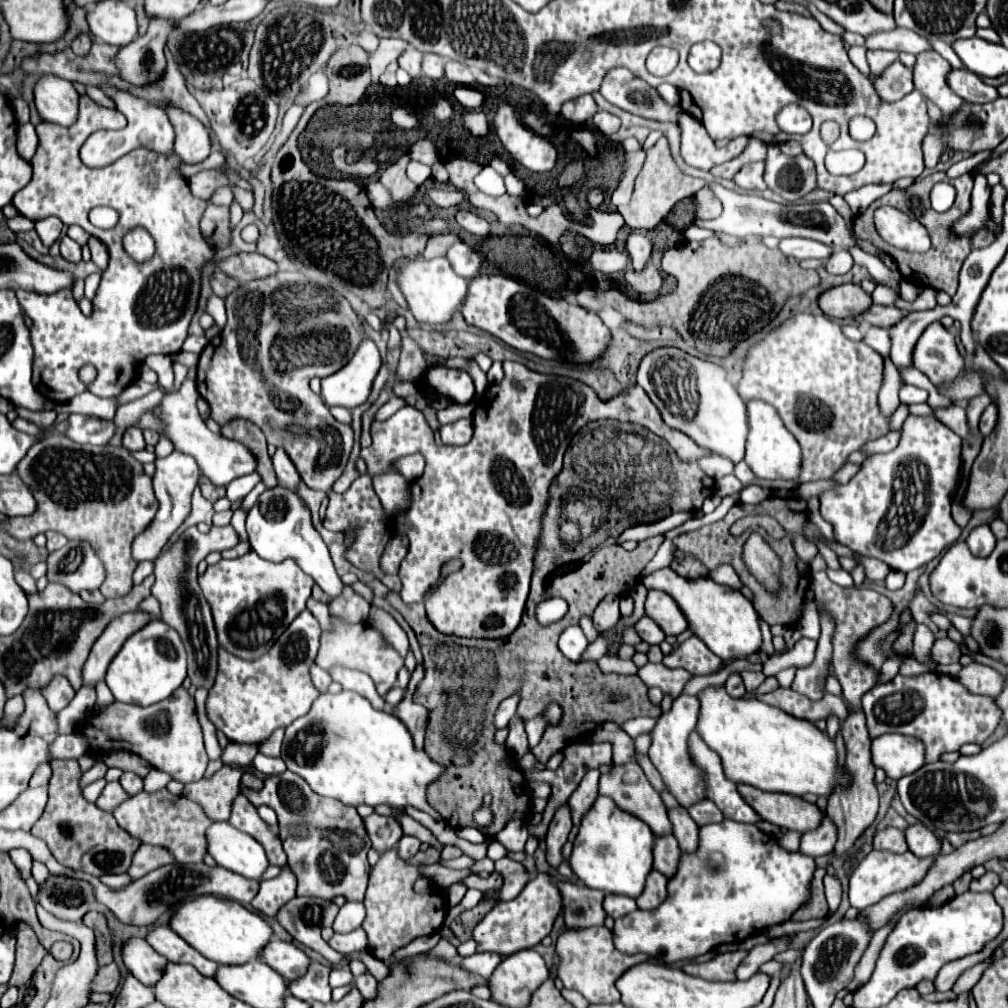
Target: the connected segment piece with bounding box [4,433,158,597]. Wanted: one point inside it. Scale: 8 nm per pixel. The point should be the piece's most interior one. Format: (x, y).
(102, 494)

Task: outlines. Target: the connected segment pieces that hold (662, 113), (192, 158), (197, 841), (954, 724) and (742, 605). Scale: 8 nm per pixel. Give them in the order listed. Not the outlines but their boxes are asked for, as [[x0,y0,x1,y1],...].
[[600,67,682,121],[166,107,210,165],[112,787,214,863],[862,673,1000,763],[642,567,762,661]]

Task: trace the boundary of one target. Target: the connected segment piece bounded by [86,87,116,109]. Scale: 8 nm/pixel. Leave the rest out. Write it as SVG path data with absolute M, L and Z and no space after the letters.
M86 87L86 93L88 93L88 97L90 97L92 101L96 101L98 105L108 107L108 109L116 109L114 99L112 99L112 97L108 97L102 89L98 89L98 87Z

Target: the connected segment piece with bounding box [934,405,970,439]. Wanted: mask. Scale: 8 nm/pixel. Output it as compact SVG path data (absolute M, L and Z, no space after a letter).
M952 405L948 409L934 409L934 415L936 415L936 419L940 419L944 425L948 425L962 439L968 437L970 427L968 427L968 421L966 421L966 411L962 407Z

